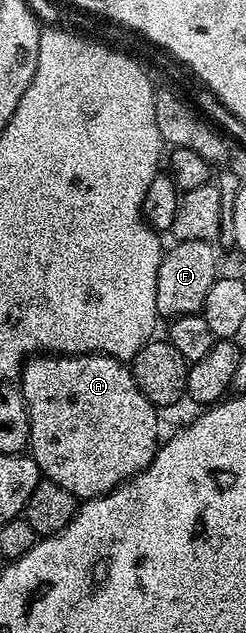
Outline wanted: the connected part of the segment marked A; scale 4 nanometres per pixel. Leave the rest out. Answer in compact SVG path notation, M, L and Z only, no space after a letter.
M44 353L42 356L32 356L23 364L21 389L23 399L27 405L27 415L29 416L29 432L31 433L30 457L35 459L35 462L39 466L39 473L46 481L53 484L61 484L61 488L65 488L65 492L69 492L77 500L100 498L102 494L107 494L110 490L116 490L122 482L129 481L133 476L140 474L145 468L149 468L153 456L160 448L160 411L148 400L145 392L141 392L141 388L137 388L137 380L133 380L130 365L124 364L120 359L110 358L104 354Z

